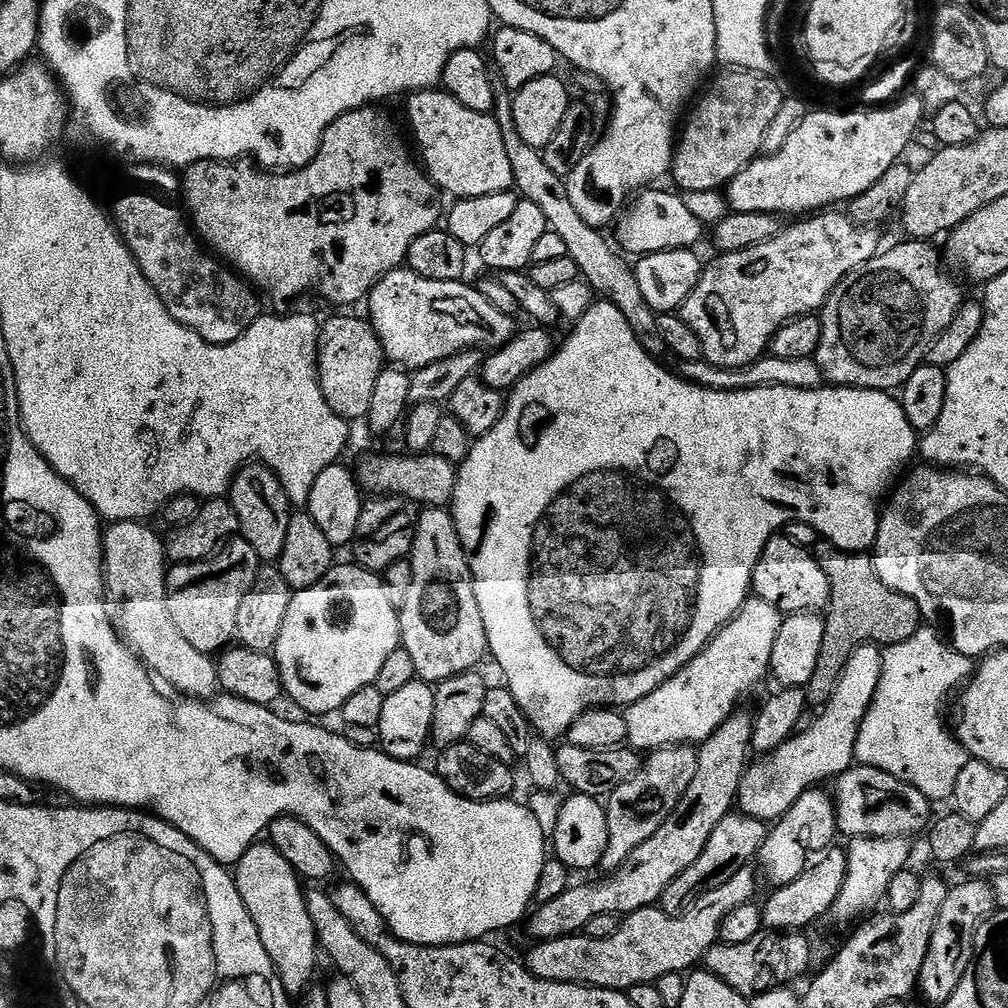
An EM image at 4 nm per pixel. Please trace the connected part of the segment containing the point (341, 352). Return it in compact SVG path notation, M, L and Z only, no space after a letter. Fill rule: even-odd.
M332 316L320 324L320 335L316 337L316 377L326 406L330 406L336 416L349 422L367 417L374 382L378 382L378 374L384 367L386 361L380 339L367 319Z

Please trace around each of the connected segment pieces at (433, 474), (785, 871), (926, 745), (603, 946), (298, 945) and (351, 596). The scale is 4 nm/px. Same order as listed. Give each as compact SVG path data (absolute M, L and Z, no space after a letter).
M403 454L404 456L368 456L358 468L358 483L365 493L376 496L401 496L417 506L444 510L452 503L456 489L457 465L435 454Z
M820 786L809 788L802 798L798 798L798 802L794 802L794 806L790 806L785 816L771 825L768 837L760 847L758 868L772 888L781 888L794 882L794 878L805 872L809 864L833 847L835 840L832 839L838 836L836 806L833 793L824 790Z
M922 626L910 638L906 638L906 642L890 644L883 649L882 678L870 702L870 710L858 730L856 743L856 760L860 764L882 770L922 790L922 794L929 802L952 800L952 791L958 782L958 774L962 774L970 759L968 751L960 745L950 728L944 725L940 711L944 708L944 699L971 677L974 664L969 657L963 656L945 641L944 644L934 629Z
M755 867L738 870L730 882L722 882L722 886L705 892L678 916L668 916L658 906L632 912L621 919L618 930L610 934L610 938L577 934L533 943L526 967L533 976L546 982L586 984L590 988L612 988L623 993L634 986L655 984L662 974L687 973L695 969L719 941L726 914L738 910L738 906L753 903L756 876L758 880Z
M257 842L251 844L234 865L234 879L242 902L246 902L246 910L250 910L250 918L254 918L254 926L258 926L258 938L262 938L268 964L280 975L279 987L287 990L289 997L303 996L313 983L318 945L301 877L272 843Z
M337 563L324 575L324 579L314 586L299 589L293 595L290 610L286 610L286 622L282 622L282 634L278 634L274 649L287 699L292 699L302 711L312 716L339 713L346 698L375 685L378 670L382 670L386 658L401 647L400 617L386 594L383 579L367 568L347 563Z

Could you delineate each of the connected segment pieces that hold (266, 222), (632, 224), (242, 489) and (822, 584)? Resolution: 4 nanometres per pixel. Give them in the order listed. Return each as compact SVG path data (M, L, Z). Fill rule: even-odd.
M365 106L339 116L325 130L316 157L304 168L284 170L277 174L272 170L261 170L248 162L203 160L202 162L189 164L182 172L185 204L183 204L183 207L186 209L187 219L190 221L195 235L201 241L208 240L209 246L228 263L225 265L231 266L241 277L251 281L265 297L268 295L270 299L277 300L280 304L294 299L295 296L302 295L303 292L321 292L332 304L356 304L359 300L361 303L382 276L385 276L387 272L392 272L395 268L401 267L407 261L410 242L414 242L414 238L422 238L422 234L433 231L439 225L436 223L439 220L441 223L442 220L442 208L440 212L440 204L436 201L436 196L438 197L436 185L432 183L432 179L414 159L410 148L410 153L408 153L408 148L404 145L404 140L400 137L395 122L386 113L379 112L378 109L379 107L376 106Z
M660 186L649 187L635 197L635 200L637 199L636 205L634 205L634 200L631 207L619 217L621 244L619 244L619 247L625 253L633 252L633 257L639 258L649 256L655 252L665 252L666 250L695 249L697 247L696 243L703 236L705 239L705 225L701 224L693 214L690 214L682 195L677 194L675 191L672 192L663 192Z
M259 462L245 464L232 479L230 499L234 514L238 514L239 535L243 536L246 542L250 542L250 546L254 546L261 561L279 561L286 540L286 530L290 526L294 512L276 473Z
M783 534L771 536L758 558L758 562L752 571L752 592L755 599L762 602L770 602L770 606L777 608L779 612L791 614L793 612L820 612L827 609L828 602L832 598L832 587L826 578L826 570L816 560L815 555L809 549L790 542Z

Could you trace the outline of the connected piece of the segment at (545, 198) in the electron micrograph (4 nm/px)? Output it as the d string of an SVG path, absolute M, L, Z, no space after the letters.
M503 86L494 87L494 98L496 99L494 115L502 132L502 142L506 142L506 158L510 158L510 170L515 191L523 199L534 202L534 206L541 208L549 229L558 233L562 237L562 242L566 242L568 257L576 263L581 277L593 293L599 294L614 306L618 306L618 310L622 310L622 314L626 314L626 322L630 322L630 330L634 330L638 342L651 356L663 357L666 349L658 330L656 321L658 314L650 306L646 306L646 298L642 298L642 289L638 286L635 267L623 260L625 257L617 251L614 244L614 249L612 249L611 242L604 237L605 233L601 229L591 228L586 226L586 222L582 222L578 210L574 210L568 197L565 177L554 174L544 165L541 149L526 146L526 142L522 142L522 138L518 138L518 130L514 126L512 117L512 96L509 89Z

